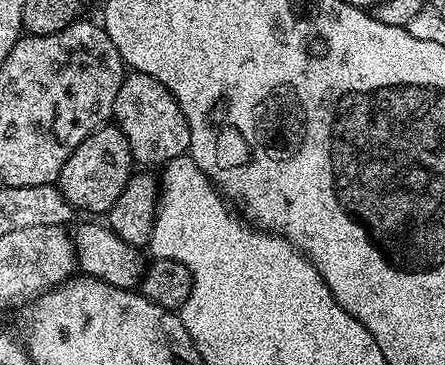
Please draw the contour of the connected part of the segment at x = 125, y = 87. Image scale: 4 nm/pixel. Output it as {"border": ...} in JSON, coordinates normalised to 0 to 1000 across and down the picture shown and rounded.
{"border":[[[283,197],[276,227],[267,238],[267,260],[258,260],[258,293],[252,329],[265,353],[285,370],[285,392],[294,403],[301,444],[317,458],[353,452],[369,458],[375,444],[422,422],[429,392],[429,359],[393,260],[328,200]]]}

